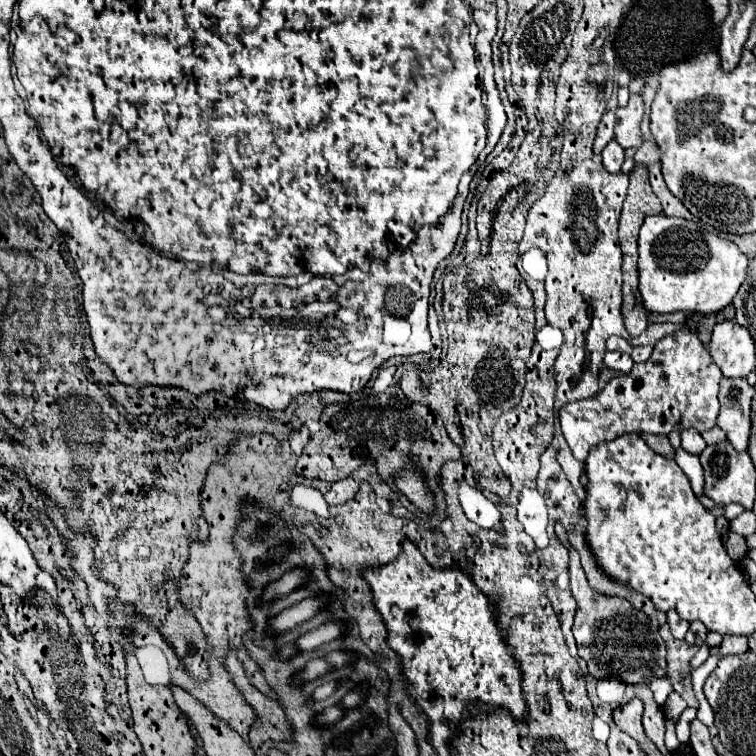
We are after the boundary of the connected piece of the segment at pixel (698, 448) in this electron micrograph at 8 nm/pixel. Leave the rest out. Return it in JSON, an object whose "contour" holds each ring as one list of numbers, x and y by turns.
{"contour":[[687,429,687,431,681,433,681,447,683,447,685,451,693,453,693,455,699,455,699,453,707,447,707,443,703,441,703,437,701,437,699,431]]}

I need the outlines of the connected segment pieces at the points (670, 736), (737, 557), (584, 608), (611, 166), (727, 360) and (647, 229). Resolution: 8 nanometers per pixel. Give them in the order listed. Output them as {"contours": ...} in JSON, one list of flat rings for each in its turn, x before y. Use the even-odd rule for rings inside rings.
{"contours":[[[665,719,665,745,670,752,676,751,680,745,676,736,675,722,671,719]],[[729,531,723,536,723,544,734,562,739,562,746,556,748,548,741,535]],[[573,549,569,555,569,575,571,593,577,601,573,635,579,647,579,657,589,665,589,675,595,679,617,677,627,685,647,683,651,675,665,675,665,641,659,635,657,623,653,623,643,611,635,611,625,599,595,593,587,585,579,555]],[[613,139,613,141,607,143,607,147,603,149,603,167,605,167,609,173,619,173,623,161,625,161,625,149]],[[735,321,715,325,709,353,725,377,747,377,755,369,755,343,749,331]],[[653,215,647,217,639,231,639,291,643,307,649,313,719,313,737,295,747,277,749,257,743,255,735,243,725,241,697,223]]]}

